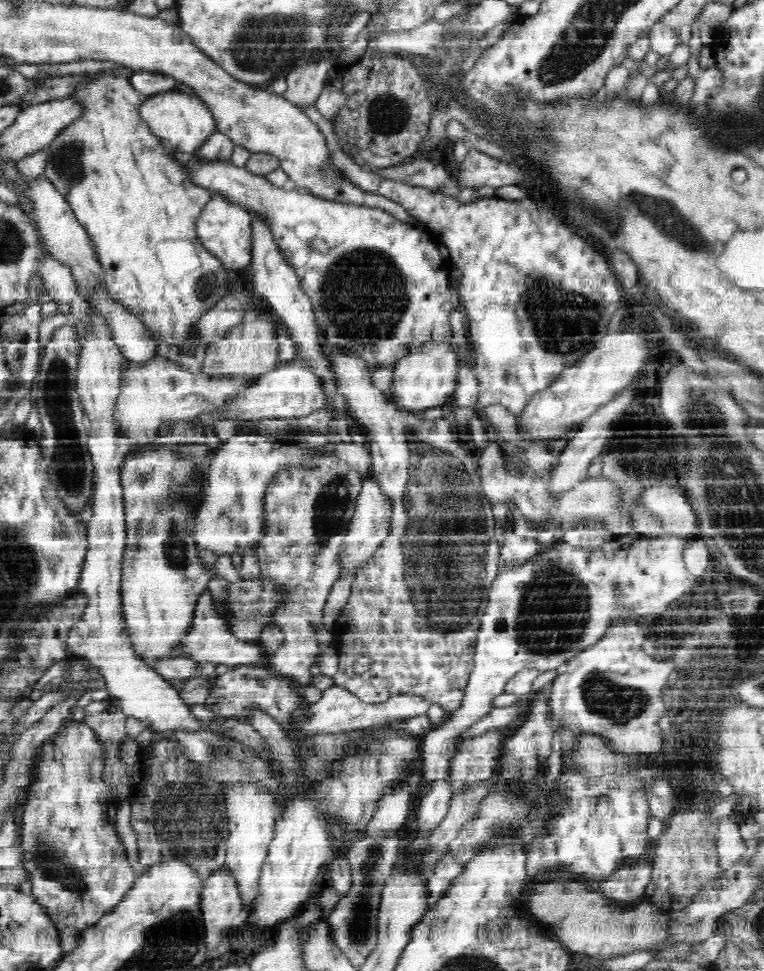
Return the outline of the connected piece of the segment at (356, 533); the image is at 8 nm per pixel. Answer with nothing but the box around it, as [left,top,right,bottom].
[336,477,389,582]

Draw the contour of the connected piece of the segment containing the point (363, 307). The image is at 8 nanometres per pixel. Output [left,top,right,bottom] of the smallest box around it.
[190,162,461,369]

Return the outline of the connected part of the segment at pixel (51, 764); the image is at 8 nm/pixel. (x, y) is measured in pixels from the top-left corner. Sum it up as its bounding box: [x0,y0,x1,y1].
[14,716,137,953]

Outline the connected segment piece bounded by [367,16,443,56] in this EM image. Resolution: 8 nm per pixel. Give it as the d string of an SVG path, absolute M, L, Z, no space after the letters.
M434 16L410 30L390 29L369 40L367 49L381 53L425 55L432 45L440 44L441 28Z

